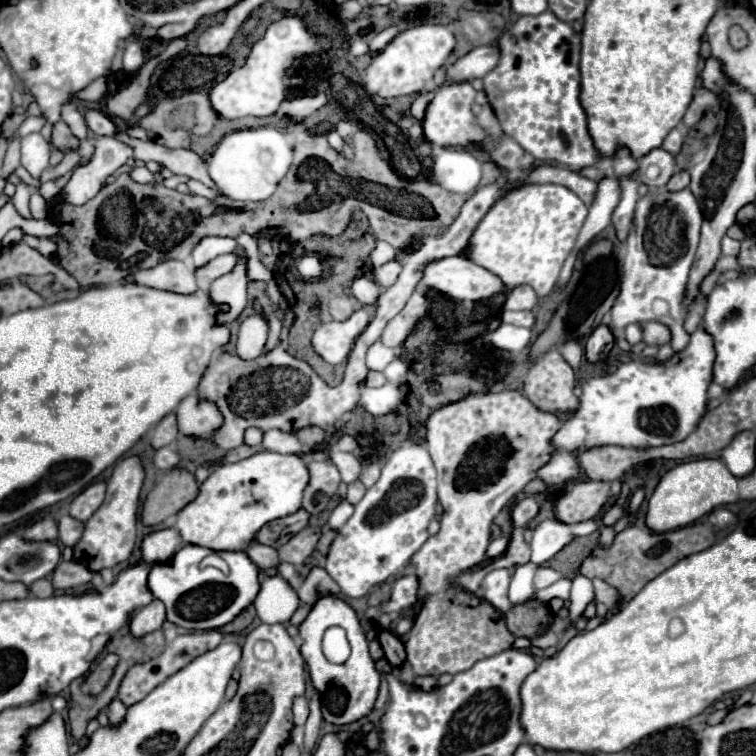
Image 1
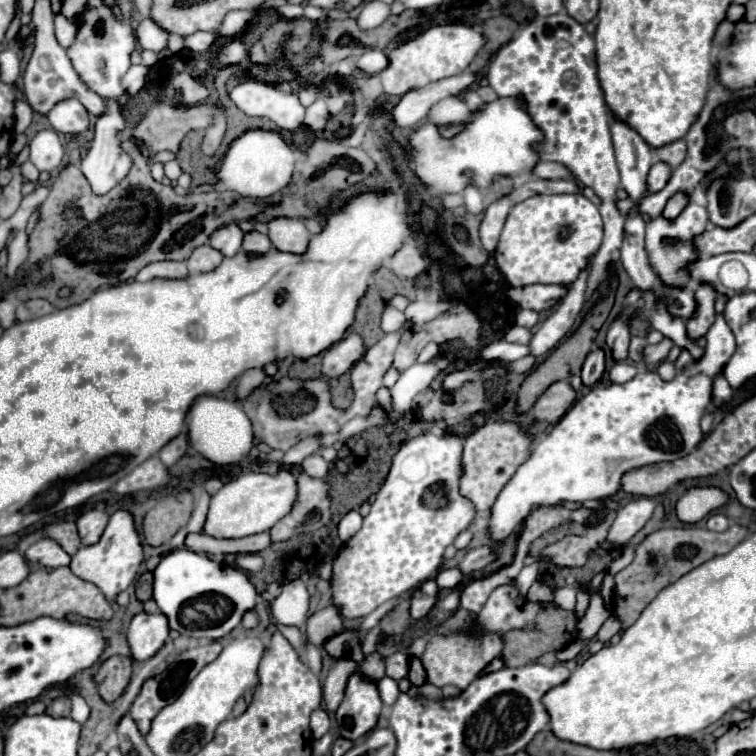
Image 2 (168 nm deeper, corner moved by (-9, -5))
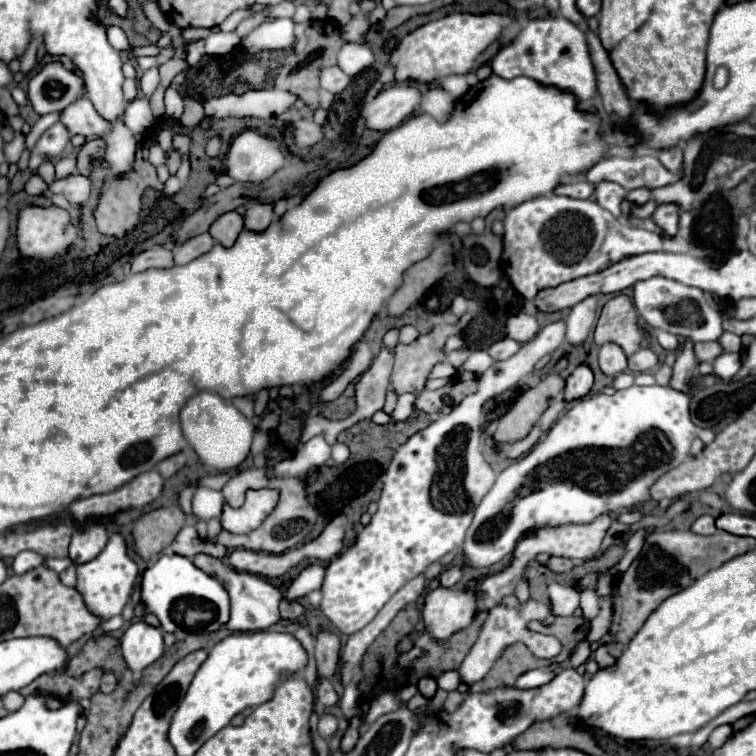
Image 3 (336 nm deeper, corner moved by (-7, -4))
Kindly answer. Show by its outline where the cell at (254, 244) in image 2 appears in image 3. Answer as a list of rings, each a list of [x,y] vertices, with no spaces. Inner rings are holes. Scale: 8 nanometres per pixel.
[[[254,204],[244,214],[244,226],[254,232],[266,230],[274,220],[274,204]]]

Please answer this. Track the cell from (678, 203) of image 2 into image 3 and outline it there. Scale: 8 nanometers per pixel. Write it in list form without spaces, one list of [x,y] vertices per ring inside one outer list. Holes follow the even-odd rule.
[[[660,204],[654,214],[652,214],[654,222],[668,234],[668,236],[676,236],[678,230],[678,218],[680,218],[680,208],[676,204]]]

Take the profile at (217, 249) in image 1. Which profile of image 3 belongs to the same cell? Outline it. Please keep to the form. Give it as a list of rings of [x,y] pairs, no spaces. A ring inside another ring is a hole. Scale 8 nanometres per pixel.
[[[226,212],[210,226],[210,236],[222,246],[230,248],[236,242],[242,228],[244,228],[244,218],[238,212]]]

